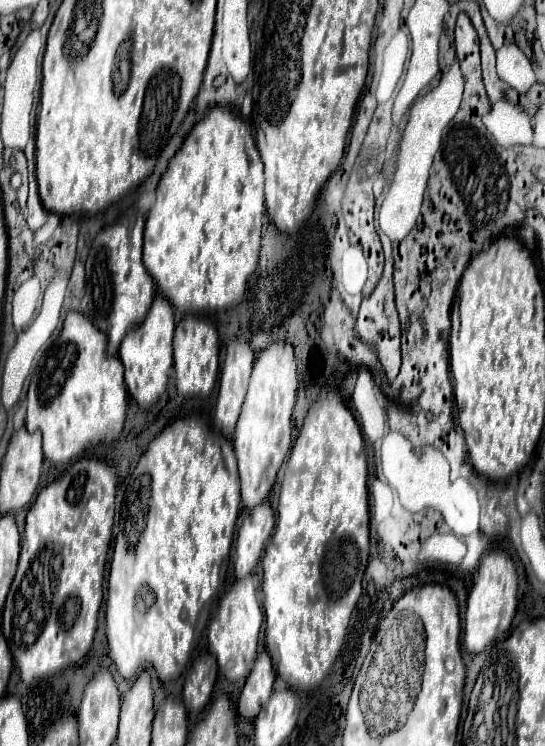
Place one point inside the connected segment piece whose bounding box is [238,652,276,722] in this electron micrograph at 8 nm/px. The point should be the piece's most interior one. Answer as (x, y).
(258, 687)

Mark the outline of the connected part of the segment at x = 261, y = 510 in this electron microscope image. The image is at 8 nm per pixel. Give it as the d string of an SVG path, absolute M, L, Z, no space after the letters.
M268 502L252 508L250 516L244 518L244 524L240 526L236 540L236 562L234 562L236 578L246 578L248 574L254 572L254 566L258 564L260 556L266 550L268 540L272 538L274 522L276 522L274 512Z

